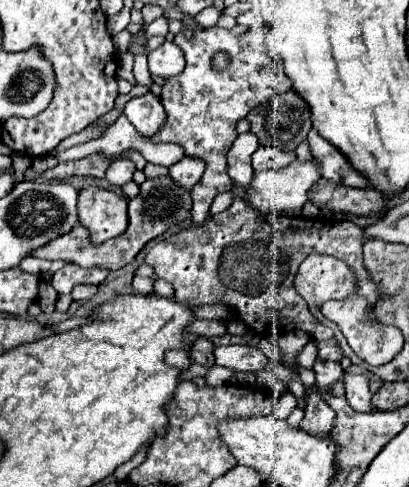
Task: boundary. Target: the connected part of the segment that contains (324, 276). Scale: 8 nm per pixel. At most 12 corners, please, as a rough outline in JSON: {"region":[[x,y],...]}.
{"region":[[320,254],[300,264],[294,284],[322,324],[327,300],[358,288],[348,264]]}

